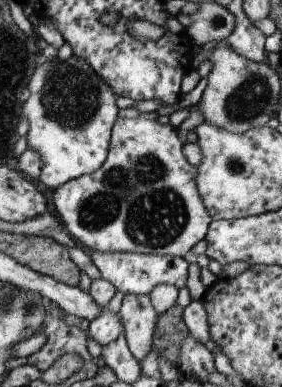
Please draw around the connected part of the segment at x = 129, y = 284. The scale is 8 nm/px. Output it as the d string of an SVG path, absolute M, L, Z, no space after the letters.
M99 250L87 251L92 262L102 273L102 277L110 281L117 290L123 293L149 294L155 284L166 283L178 288L191 281L188 277L189 264L182 257L154 256L153 254L107 252Z

